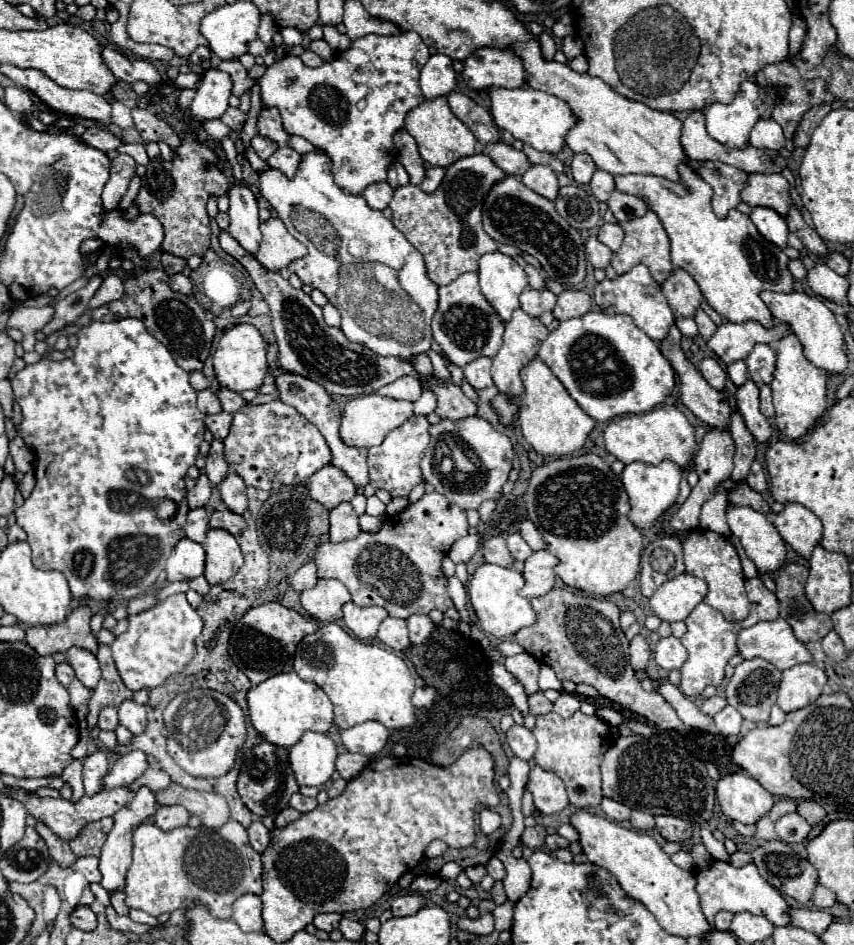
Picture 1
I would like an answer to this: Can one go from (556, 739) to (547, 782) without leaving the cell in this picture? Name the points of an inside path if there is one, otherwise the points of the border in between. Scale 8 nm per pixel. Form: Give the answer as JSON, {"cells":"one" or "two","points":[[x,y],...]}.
{"cells":"two","points":[[536,765],[539,765],[546,771],[555,773],[562,779],[568,794],[569,804]]}

